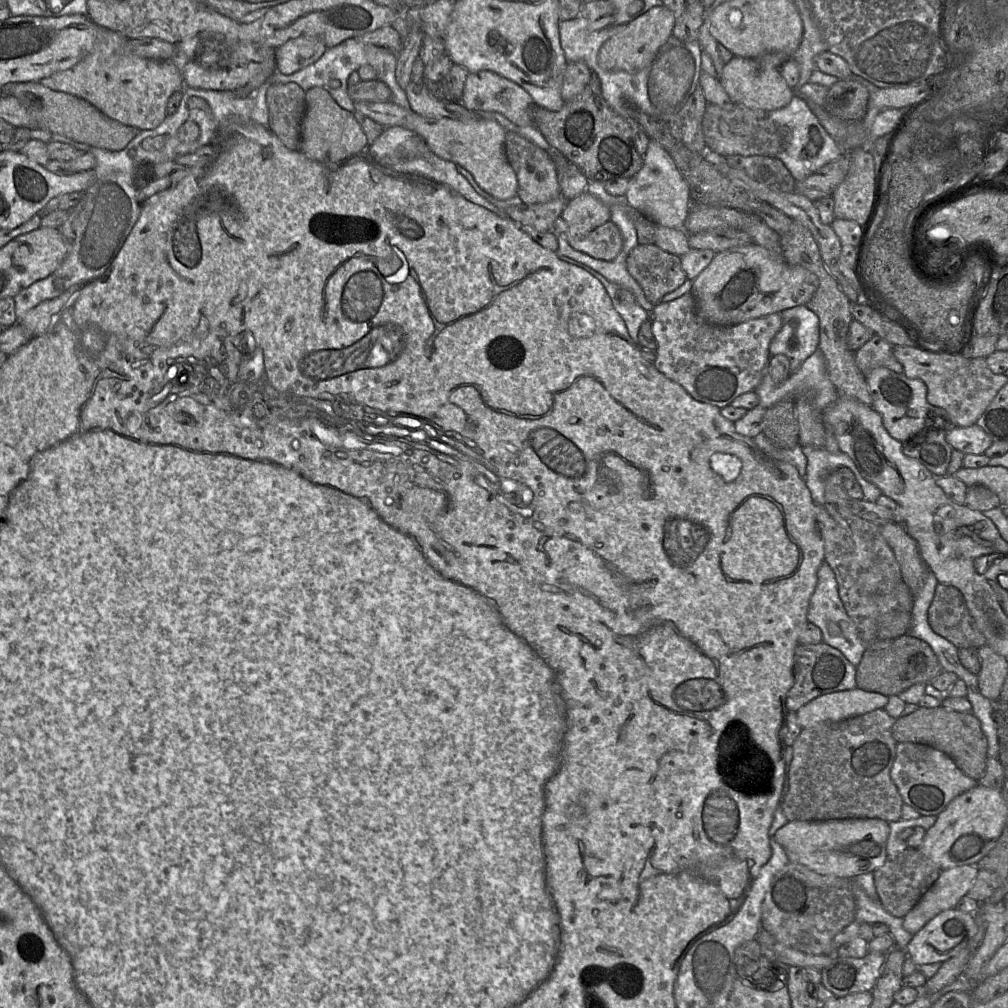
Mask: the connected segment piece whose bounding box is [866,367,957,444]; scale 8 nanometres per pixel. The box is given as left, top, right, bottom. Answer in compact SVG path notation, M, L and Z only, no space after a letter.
M879 367L866 376L866 382L873 409L881 416L890 436L903 444L928 425L946 432L957 427L951 422L949 414L944 409L928 403L927 387L920 379L910 379L904 373L899 374L888 368Z

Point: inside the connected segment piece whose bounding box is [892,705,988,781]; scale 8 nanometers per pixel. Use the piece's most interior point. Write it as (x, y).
(959, 735)

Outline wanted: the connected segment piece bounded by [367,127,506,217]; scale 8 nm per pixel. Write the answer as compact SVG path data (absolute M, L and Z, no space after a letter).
M403 127L384 128L383 133L367 147L370 156L377 158L387 168L401 173L419 175L449 187L452 191L462 195L470 202L484 207L491 212L506 217L505 211L479 195L470 183L457 170L457 165L435 155L424 139L415 132Z

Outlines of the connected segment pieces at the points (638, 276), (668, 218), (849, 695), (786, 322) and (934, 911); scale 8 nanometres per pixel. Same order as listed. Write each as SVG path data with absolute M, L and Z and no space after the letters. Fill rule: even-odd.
M637 244L627 256L626 267L654 305L687 280L681 258L655 244Z
M650 139L640 171L630 179L625 194L630 206L645 215L656 225L682 229L691 207L691 191L674 161L664 148Z
M858 687L821 695L796 711L797 722L804 728L821 722L837 722L867 712L884 709L888 696Z
M806 305L795 306L780 312L783 325L781 330L772 339L769 352L771 357L778 354L786 355L790 360L791 374L797 371L803 362L817 349L820 338L819 318ZM795 337L795 348L790 347L790 340Z
M975 865L942 870L934 884L903 917L904 929L914 935L940 912L955 908L958 901L967 895L978 872Z

